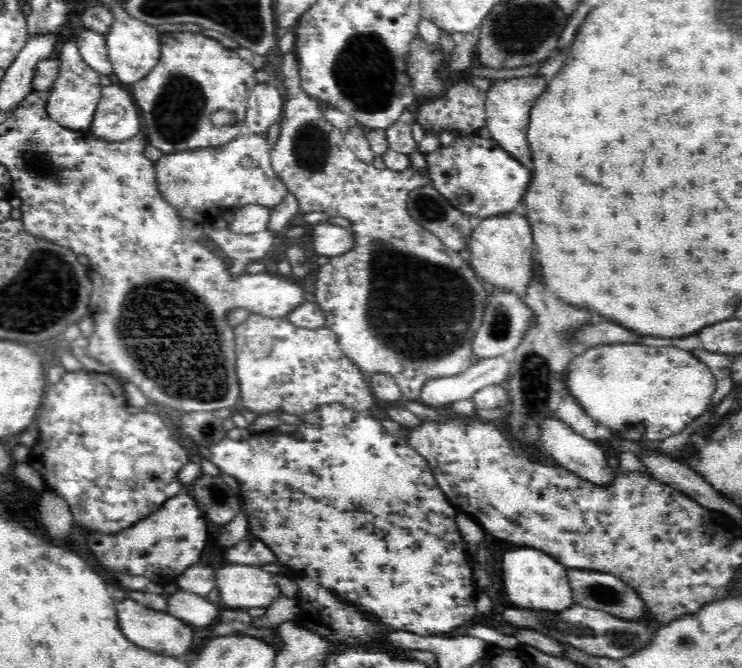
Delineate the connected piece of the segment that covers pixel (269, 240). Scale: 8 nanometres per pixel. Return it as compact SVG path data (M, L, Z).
M268 229L248 236L234 236L230 234L230 244L218 244L226 256L232 260L232 277L236 272L244 274L246 264L252 260L260 260L270 252L274 242L278 240L278 233Z

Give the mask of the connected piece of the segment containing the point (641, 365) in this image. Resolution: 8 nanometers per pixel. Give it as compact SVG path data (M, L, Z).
M612 344L612 346L594 346L575 356L566 372L566 385L572 396L579 401L580 408L600 426L608 428L618 442L636 443L646 448L642 440L664 440L672 434L682 432L710 406L716 378L712 372L694 358L690 352L668 346L642 346L642 344Z

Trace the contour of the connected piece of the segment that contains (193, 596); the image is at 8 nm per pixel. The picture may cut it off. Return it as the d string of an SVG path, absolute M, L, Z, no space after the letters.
M182 589L165 596L166 612L191 626L208 626L217 620L218 606L205 596Z

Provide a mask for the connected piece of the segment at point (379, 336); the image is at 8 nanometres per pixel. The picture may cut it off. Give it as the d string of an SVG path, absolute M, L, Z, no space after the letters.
M291 49L281 65L286 87L281 129L271 148L272 168L299 202L302 214L324 212L351 222L355 245L338 256L329 257L316 274L316 300L324 312L325 326L336 337L338 348L364 374L388 374L402 391L403 400L418 401L424 383L430 379L459 375L472 366L472 342L487 308L487 293L461 252L448 248L407 211L412 190L430 186L425 153L412 154L406 170L378 169L360 160L346 144L344 133L326 117L322 103L301 87L299 64Z

